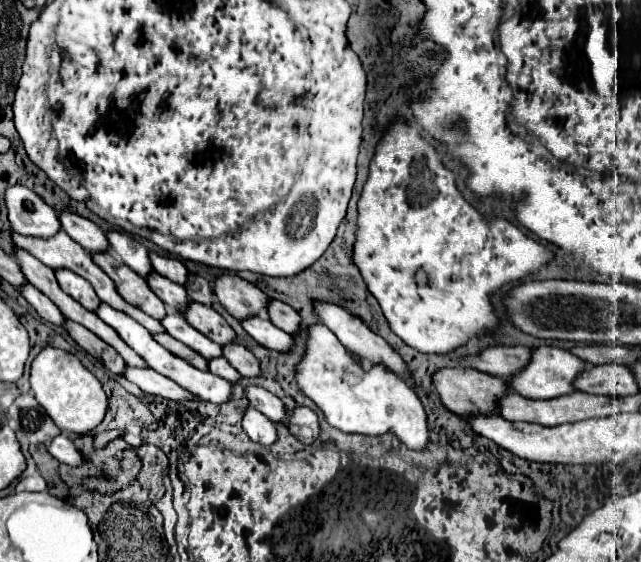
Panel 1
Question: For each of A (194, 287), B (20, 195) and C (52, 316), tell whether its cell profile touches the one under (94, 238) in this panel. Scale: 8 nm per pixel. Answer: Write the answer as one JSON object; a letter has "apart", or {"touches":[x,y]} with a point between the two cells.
{"A":"apart","B":{"touches":[60,221]},"C":"apart"}

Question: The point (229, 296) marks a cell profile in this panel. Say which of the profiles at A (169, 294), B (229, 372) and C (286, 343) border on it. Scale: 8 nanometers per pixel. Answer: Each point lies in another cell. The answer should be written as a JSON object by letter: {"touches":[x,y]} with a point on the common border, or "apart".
{"A":"apart","B":"apart","C":{"touches":[252,316]}}

